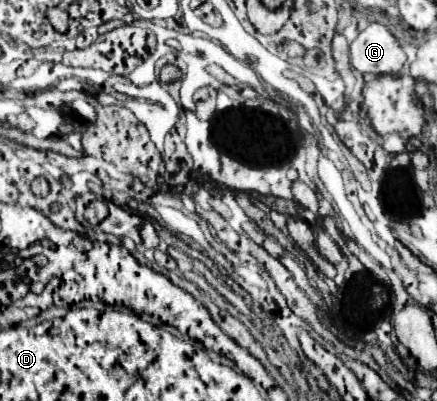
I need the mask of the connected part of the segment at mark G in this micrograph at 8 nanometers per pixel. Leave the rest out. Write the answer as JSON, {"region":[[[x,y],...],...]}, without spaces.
{"region":[[[370,23],[350,45],[350,61],[360,73],[400,73],[406,53],[388,27]]]}

